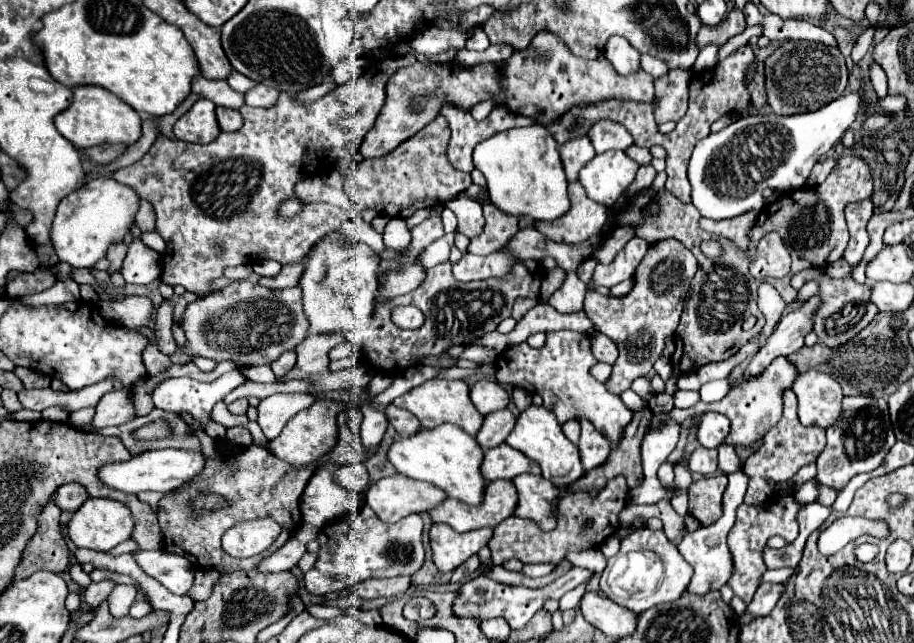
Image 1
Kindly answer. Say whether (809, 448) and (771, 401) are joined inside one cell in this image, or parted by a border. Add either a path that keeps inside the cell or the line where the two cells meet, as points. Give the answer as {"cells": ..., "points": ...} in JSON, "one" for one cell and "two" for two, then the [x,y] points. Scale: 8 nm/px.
{"cells":"two","points":[[760,442],[762,442],[763,437],[765,437],[765,435],[781,420],[784,409],[783,393],[786,390],[791,390]]}

